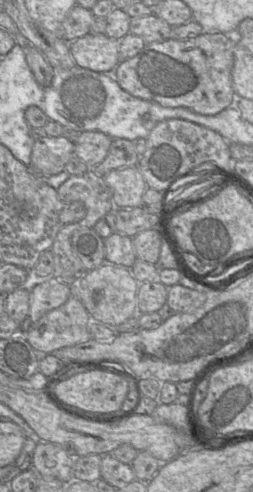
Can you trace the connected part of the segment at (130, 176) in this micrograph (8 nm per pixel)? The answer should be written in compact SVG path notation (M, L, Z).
M137 166L113 169L103 177L111 191L115 208L141 206L147 185Z

